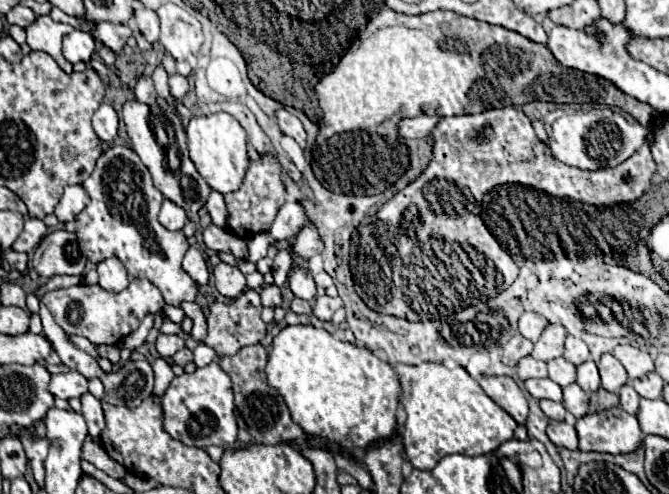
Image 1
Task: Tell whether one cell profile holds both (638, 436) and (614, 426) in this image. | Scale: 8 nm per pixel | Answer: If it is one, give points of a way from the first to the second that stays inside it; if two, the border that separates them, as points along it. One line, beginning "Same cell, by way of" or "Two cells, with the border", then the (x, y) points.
Same cell, by way of (626, 433)

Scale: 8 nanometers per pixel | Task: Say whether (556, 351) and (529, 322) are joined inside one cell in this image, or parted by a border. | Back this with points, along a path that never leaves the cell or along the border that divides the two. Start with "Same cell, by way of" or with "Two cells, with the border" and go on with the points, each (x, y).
Two cells, with the border (534, 344), (538, 339), (540, 339), (540, 335), (542, 335), (544, 329), (548, 327), (549, 324)

